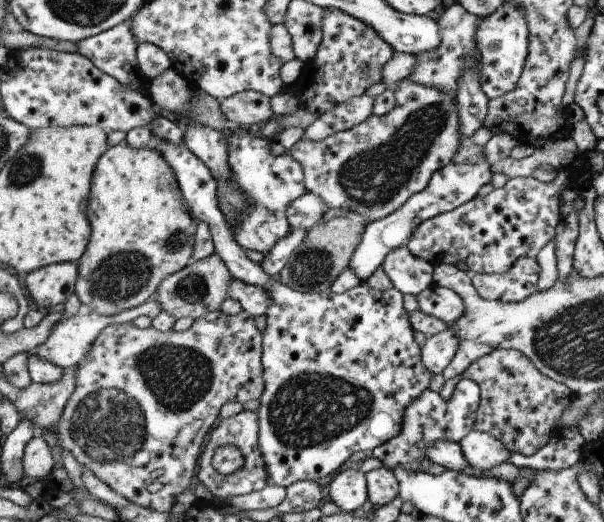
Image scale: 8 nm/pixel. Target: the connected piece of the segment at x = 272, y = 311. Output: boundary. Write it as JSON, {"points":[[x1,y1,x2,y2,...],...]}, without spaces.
{"points":[[160,140,156,145,158,149,172,165,175,170,176,176,179,178,180,188,183,189,186,200,191,206,192,214,195,219,199,221,206,221,211,226,213,239,215,242,216,253,220,255,220,258,228,265,230,272,233,274,233,278,237,278,247,282,249,285,254,285,268,291,271,305,265,312,267,317,266,326,263,330,263,367,264,367,264,380,266,381,266,387,264,394,260,398,260,407,257,410,259,413,259,445,260,450,265,456,265,463,267,464,270,484,278,485,287,489,293,484,300,481,319,481,320,478,328,478,330,474,336,474,352,454,356,454,358,450,364,450,368,454,368,450,375,450,379,446,386,444,388,441,394,439,400,439,400,434,403,429,403,416,407,410,407,406,416,400,428,387,431,386,431,378,433,374,429,371,423,363,423,349,416,344,414,340,414,327,411,323,411,314,405,307,405,294,400,292,396,288,386,289,381,291,372,287,368,282,362,282,356,288,348,290,345,293,335,293,331,290,323,293,305,293,300,292,298,289,290,288,287,284,284,284,278,276,269,275,264,270,261,263,252,262,248,256,246,256,245,248,242,248,241,244,236,240,235,232,227,221,225,214,219,205,219,198,217,195,218,183,212,176,210,169,203,160,200,160,196,154,184,145,175,145]]}

